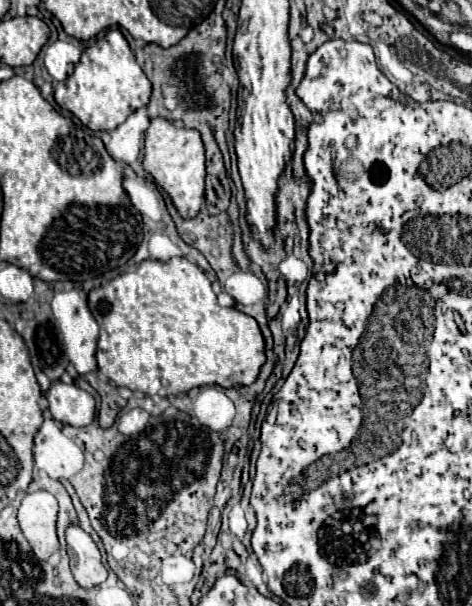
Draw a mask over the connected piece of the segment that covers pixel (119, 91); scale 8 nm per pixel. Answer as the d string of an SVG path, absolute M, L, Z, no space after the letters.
M109 29L101 41L87 47L73 75L55 87L57 105L71 111L91 131L115 129L133 111L147 107L149 99L151 83L135 61L135 55L119 29Z

